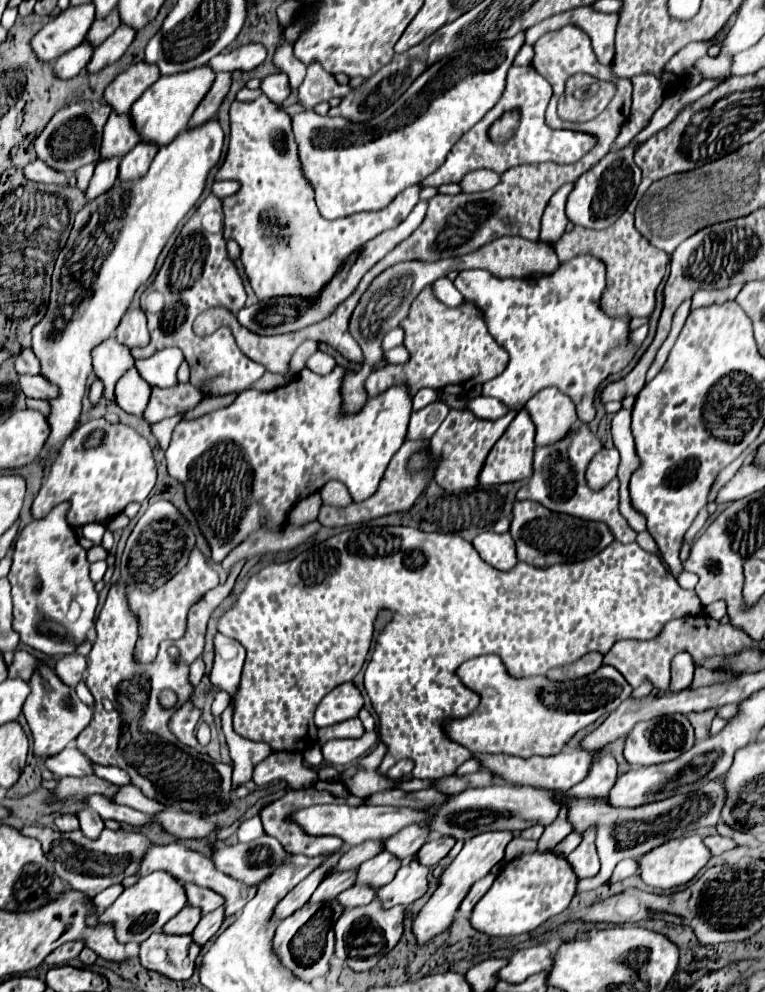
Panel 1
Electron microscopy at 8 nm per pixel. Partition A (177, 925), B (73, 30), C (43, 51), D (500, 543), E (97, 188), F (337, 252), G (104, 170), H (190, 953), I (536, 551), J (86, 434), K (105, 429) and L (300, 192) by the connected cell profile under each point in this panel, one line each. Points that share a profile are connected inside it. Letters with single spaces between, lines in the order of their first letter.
A
B C
D
E G
F L
H
I
J K

